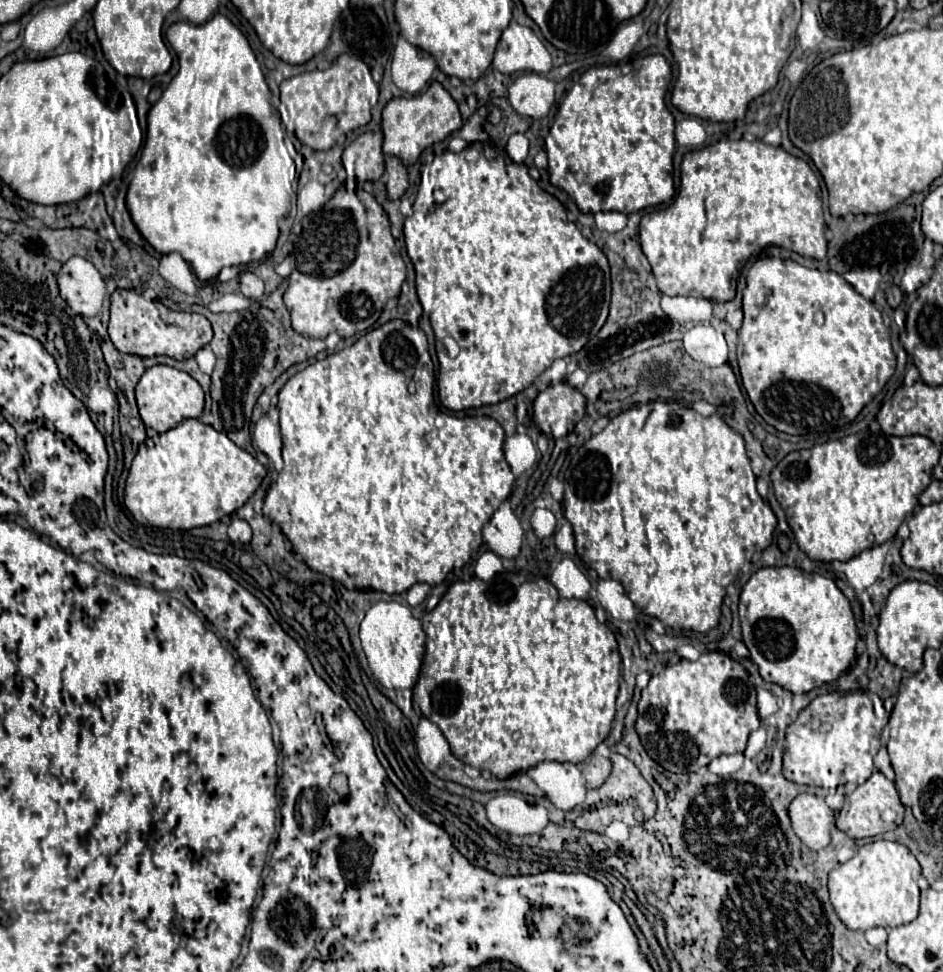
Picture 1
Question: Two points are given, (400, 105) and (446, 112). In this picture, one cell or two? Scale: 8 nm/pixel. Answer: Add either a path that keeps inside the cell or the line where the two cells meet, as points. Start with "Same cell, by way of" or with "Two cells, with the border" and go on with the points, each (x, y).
Same cell, by way of (445, 111)

